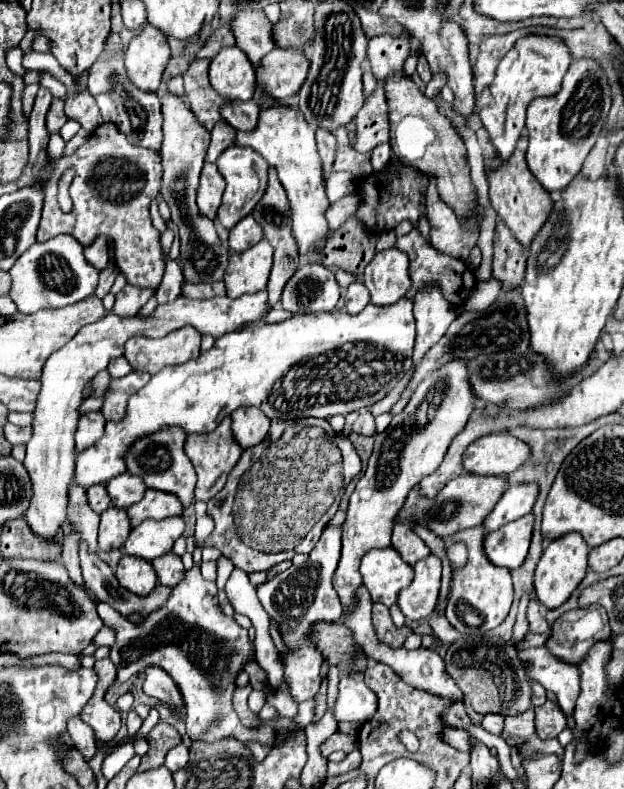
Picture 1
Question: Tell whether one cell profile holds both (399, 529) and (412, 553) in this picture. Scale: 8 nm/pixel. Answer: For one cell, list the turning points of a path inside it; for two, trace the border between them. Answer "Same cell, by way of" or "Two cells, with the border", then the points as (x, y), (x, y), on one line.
Same cell, by way of (405, 541)

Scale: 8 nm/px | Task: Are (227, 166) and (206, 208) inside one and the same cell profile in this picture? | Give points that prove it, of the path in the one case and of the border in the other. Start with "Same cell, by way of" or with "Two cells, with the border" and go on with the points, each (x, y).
Two cells, with the border (216, 163), (218, 172), (220, 172), (226, 183), (219, 213), (217, 213), (217, 220)

